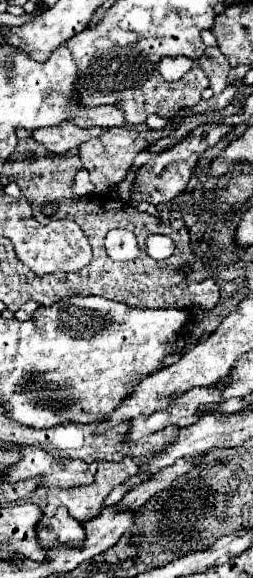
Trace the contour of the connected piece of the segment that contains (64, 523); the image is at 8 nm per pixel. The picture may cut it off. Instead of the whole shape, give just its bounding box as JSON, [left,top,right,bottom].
[38,508,84,548]

